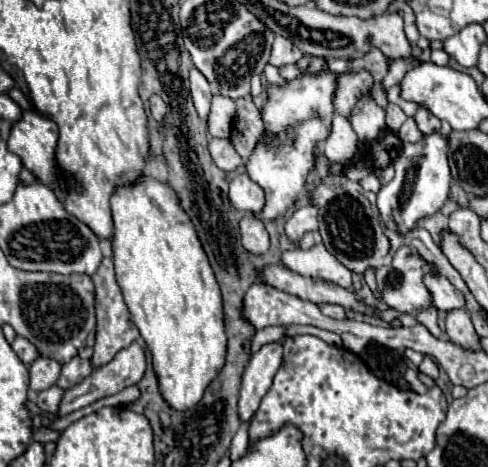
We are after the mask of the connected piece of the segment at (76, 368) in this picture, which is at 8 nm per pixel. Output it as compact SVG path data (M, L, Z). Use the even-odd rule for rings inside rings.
M75 356L75 358L71 358L69 362L63 364L57 386L61 386L63 390L69 390L69 388L77 386L81 380L85 380L89 374L93 374L93 370L95 368L93 368L91 360L83 360L83 358Z

